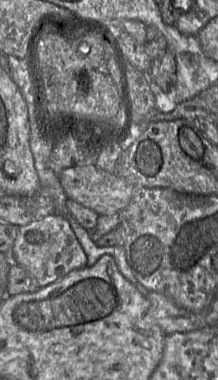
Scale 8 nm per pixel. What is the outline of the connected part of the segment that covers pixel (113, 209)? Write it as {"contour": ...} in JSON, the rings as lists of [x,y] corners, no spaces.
{"contour":[[[84,162],[64,169],[58,175],[60,184],[68,199],[96,212],[99,216],[119,213],[131,201],[136,188],[117,173],[108,173],[99,169],[93,162]]]}

